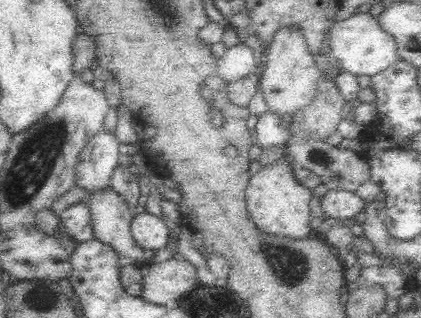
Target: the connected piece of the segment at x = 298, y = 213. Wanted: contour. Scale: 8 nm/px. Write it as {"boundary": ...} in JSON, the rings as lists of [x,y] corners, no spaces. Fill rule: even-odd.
{"boundary":[[[289,155],[265,165],[250,177],[246,190],[246,205],[252,221],[263,232],[291,238],[305,238],[310,234],[312,221],[311,200],[315,191],[297,180],[294,163]]]}

